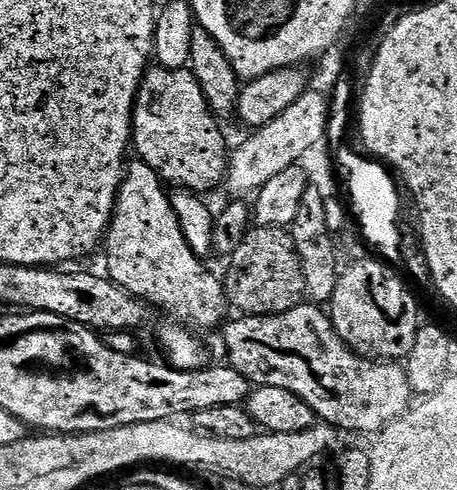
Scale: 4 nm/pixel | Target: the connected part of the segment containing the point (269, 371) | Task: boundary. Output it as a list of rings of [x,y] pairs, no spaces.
[[[304,302],[299,304],[295,309],[286,310],[285,313],[278,313],[275,316],[251,316],[243,314],[238,318],[240,320],[228,319],[221,328],[221,333],[223,332],[223,344],[227,347],[226,363],[239,371],[252,386],[280,388],[281,390],[289,390],[289,394],[297,394],[297,398],[301,398],[301,402],[308,404],[322,423],[329,424],[336,430],[344,428],[347,432],[370,432],[370,434],[376,434],[382,431],[387,424],[401,418],[412,407],[413,400],[411,399],[413,399],[413,393],[411,391],[411,382],[407,377],[406,367],[399,362],[384,362],[360,356],[358,352],[353,351],[337,334],[337,330],[331,324],[330,315],[322,307],[316,306],[311,302]]]

